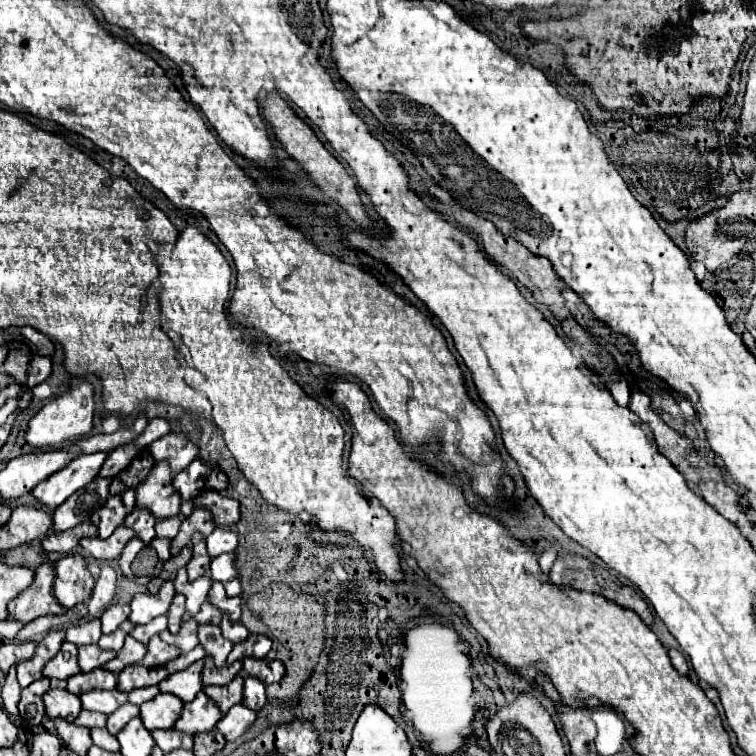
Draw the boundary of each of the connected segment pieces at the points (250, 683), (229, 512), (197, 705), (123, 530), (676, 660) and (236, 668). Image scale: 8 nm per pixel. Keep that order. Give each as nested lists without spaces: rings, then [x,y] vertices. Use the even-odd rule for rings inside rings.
[[[244,677],[244,705],[260,711],[266,705],[266,685],[260,683],[260,679],[252,679],[252,677]]]
[[[202,491],[194,499],[196,507],[206,507],[214,515],[214,523],[220,525],[236,525],[240,521],[240,503],[236,499],[230,499],[226,495],[220,495],[218,491]]]
[[[200,691],[194,701],[184,703],[184,711],[180,713],[180,719],[176,721],[176,729],[184,733],[200,733],[200,731],[212,731],[216,723],[222,719],[222,711]]]
[[[118,527],[108,539],[100,539],[100,537],[86,537],[80,541],[80,545],[92,553],[92,557],[96,559],[104,559],[104,561],[112,561],[118,559],[122,549],[126,547],[126,543],[134,537],[136,533],[130,527]]]
[[[668,649],[668,655],[670,655],[670,659],[672,659],[674,669],[680,671],[680,675],[688,675],[688,663],[686,663],[684,655],[682,655],[680,651],[676,651],[676,649]]]
[[[206,657],[204,659],[204,671],[202,671],[202,681],[204,685],[226,685],[234,675],[240,673],[240,661],[230,665],[230,667],[222,667],[218,669],[214,663],[212,663],[212,657]]]

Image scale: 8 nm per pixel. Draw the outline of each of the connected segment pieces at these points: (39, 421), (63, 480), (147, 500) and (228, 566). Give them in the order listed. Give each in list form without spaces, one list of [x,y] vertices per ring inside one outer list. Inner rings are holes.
[[[84,381],[84,383],[68,389],[66,393],[54,397],[54,401],[46,403],[30,419],[30,425],[26,431],[26,441],[32,447],[52,447],[52,445],[58,445],[60,441],[88,435],[92,429],[92,419],[94,419],[94,385]]]
[[[96,453],[96,455],[80,455],[80,459],[74,459],[64,467],[64,471],[56,471],[56,475],[50,475],[40,483],[40,487],[34,489],[34,497],[42,501],[48,509],[56,509],[62,505],[72,493],[86,487],[92,479],[96,479],[102,463],[108,455]]]
[[[160,461],[152,467],[146,481],[136,487],[136,505],[150,509],[156,519],[166,519],[180,513],[180,495],[172,487],[172,469]]]
[[[224,553],[220,557],[214,557],[212,565],[210,565],[210,575],[214,581],[220,581],[220,583],[234,579],[238,575],[238,571],[234,567],[234,553]]]

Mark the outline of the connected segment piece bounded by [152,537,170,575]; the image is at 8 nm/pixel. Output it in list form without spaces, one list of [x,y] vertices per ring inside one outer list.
[[[154,537],[154,539],[152,539],[152,547],[154,547],[156,553],[158,553],[158,567],[156,567],[156,573],[154,573],[154,575],[158,575],[160,569],[162,569],[162,565],[170,559],[170,539]]]

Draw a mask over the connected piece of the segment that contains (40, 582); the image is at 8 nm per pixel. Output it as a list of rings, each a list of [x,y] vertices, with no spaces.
[[[42,563],[36,569],[34,583],[22,591],[12,603],[8,603],[8,611],[12,619],[18,619],[22,623],[30,623],[36,617],[42,615],[60,615],[66,609],[56,601],[52,589],[54,589],[54,567],[50,563]]]

